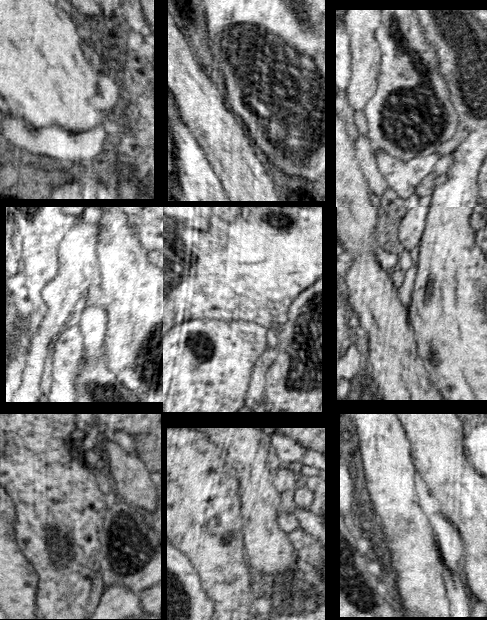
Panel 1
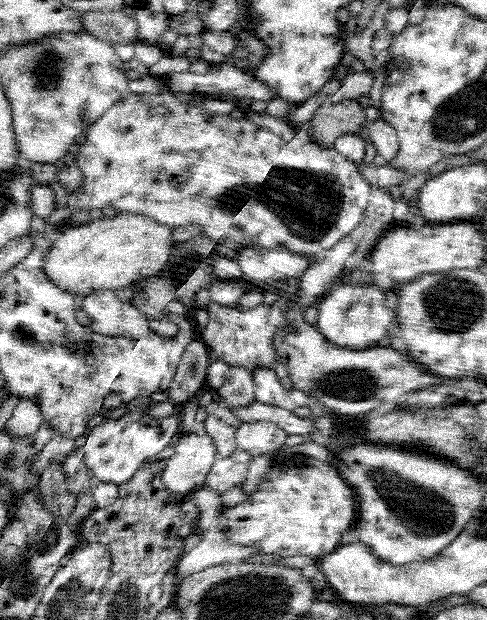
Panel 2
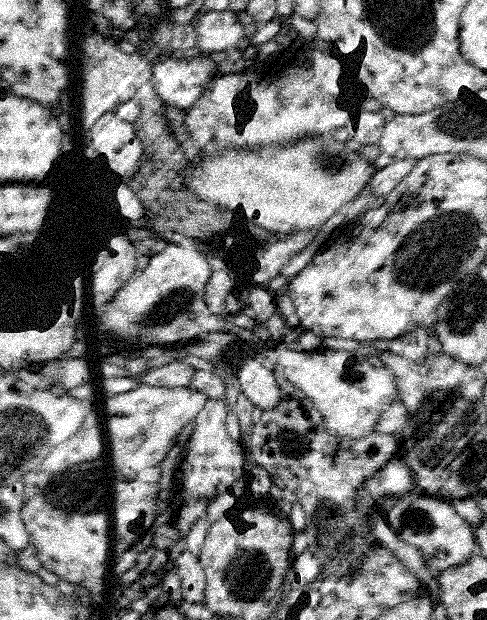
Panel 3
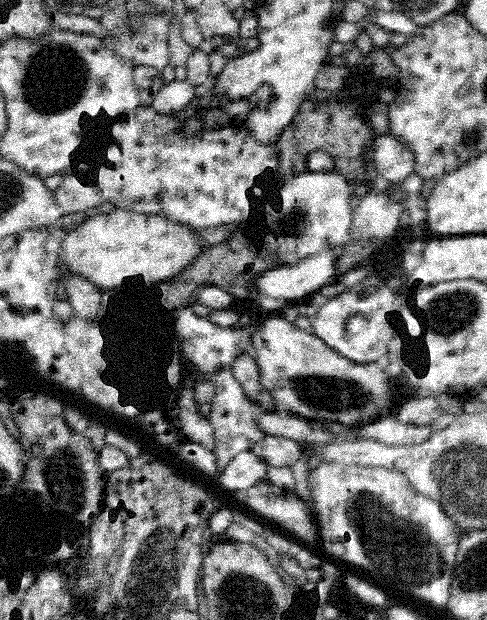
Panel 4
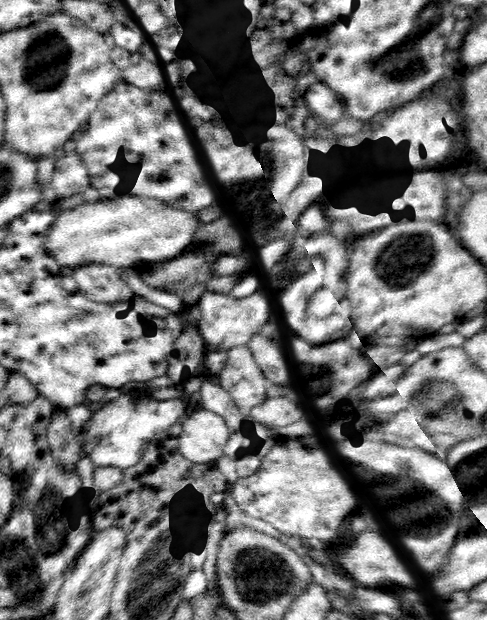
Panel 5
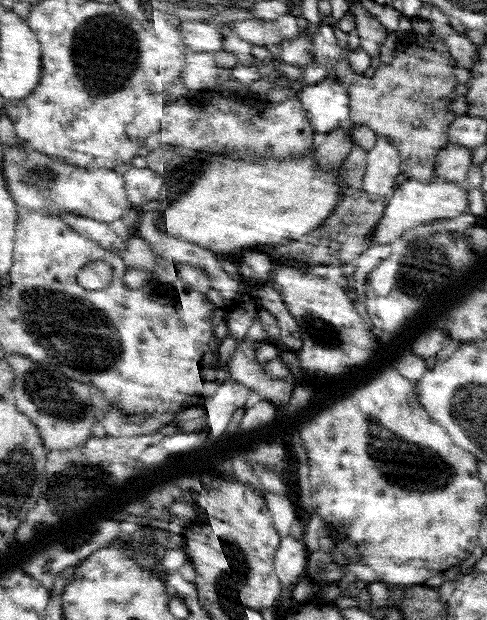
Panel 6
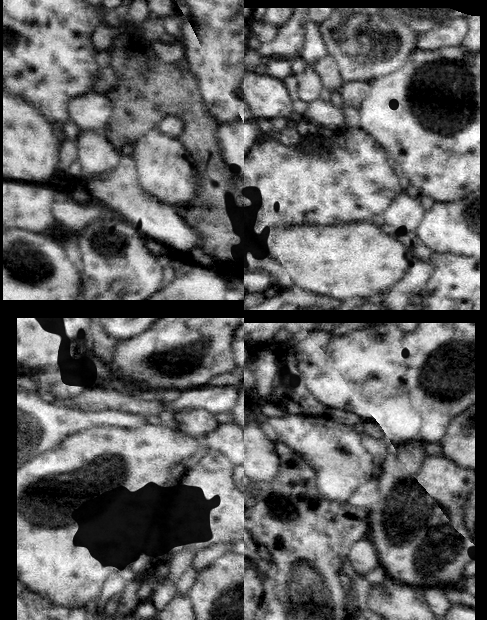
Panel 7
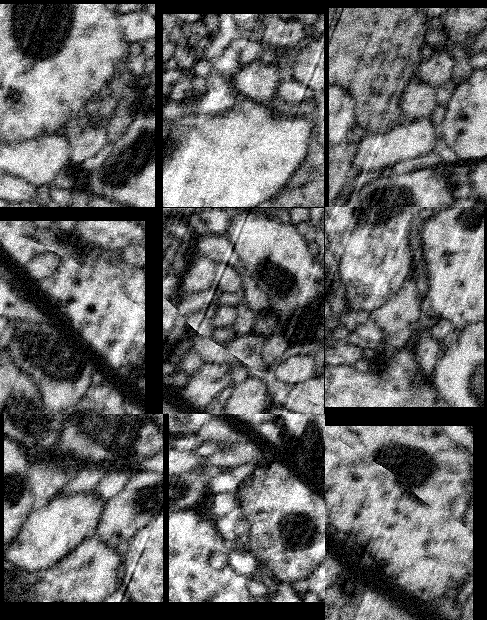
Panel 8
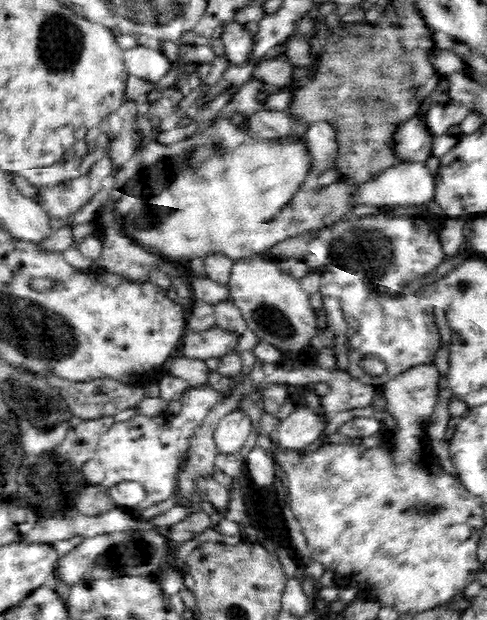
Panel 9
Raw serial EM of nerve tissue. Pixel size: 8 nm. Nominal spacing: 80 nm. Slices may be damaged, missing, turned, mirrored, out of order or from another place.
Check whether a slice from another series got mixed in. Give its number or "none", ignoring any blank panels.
1

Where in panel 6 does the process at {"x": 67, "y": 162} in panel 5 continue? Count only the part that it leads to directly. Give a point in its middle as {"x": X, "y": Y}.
{"x": 140, "y": 186}

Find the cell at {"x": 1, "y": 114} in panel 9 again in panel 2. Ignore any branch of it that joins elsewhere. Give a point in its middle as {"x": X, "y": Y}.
{"x": 56, "y": 86}

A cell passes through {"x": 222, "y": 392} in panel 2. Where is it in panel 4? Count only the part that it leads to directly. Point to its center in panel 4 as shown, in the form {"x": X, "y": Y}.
{"x": 234, "y": 417}

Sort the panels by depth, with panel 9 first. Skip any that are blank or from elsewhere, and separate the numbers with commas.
9, 8, 6, 3, 7, 4, 5, 2

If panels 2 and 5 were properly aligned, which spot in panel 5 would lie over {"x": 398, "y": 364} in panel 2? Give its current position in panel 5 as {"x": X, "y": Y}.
{"x": 352, "y": 357}

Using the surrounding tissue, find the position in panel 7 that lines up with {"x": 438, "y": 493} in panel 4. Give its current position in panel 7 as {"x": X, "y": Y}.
{"x": 31, "y": 449}

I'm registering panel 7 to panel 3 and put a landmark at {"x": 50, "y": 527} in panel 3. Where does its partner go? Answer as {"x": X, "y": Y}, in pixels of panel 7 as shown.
{"x": 22, "y": 533}

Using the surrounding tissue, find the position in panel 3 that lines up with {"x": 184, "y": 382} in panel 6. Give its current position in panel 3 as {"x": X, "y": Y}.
{"x": 330, "y": 312}

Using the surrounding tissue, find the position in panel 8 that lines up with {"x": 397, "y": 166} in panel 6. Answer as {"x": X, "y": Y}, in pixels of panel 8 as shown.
{"x": 355, "y": 120}

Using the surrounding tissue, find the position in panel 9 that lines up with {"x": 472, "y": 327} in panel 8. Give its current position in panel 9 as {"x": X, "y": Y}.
{"x": 486, "y": 407}

